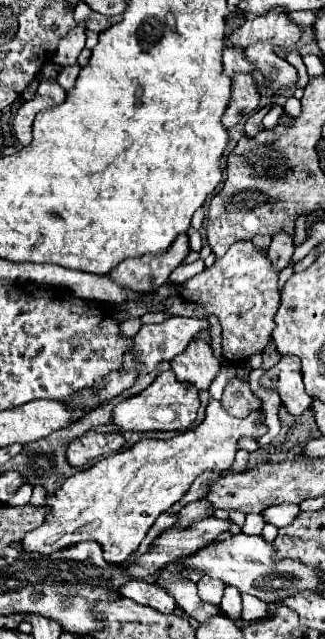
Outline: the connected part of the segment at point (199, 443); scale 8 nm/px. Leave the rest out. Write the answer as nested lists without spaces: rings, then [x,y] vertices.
[[[210,401],[206,419],[196,429],[166,441],[144,439],[128,451],[114,453],[94,467],[78,471],[46,497],[46,519],[38,529],[22,537],[22,553],[54,553],[90,539],[102,547],[108,563],[124,563],[138,549],[156,517],[170,509],[200,473],[228,471],[234,463],[238,439],[258,439],[266,433],[266,425],[258,425],[256,419],[258,413],[250,413],[246,419],[234,419],[222,411],[220,401]]]

